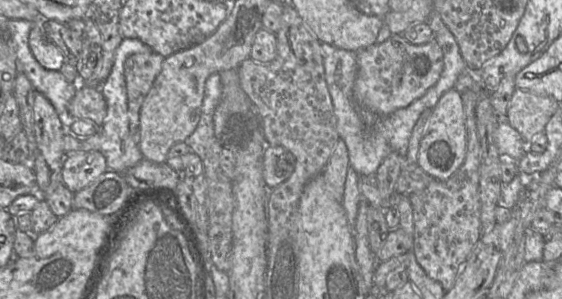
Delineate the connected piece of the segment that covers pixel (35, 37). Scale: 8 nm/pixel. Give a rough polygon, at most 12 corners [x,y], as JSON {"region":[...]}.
{"region":[[42,20],[31,28],[29,46],[42,67],[60,71],[65,56]]}

